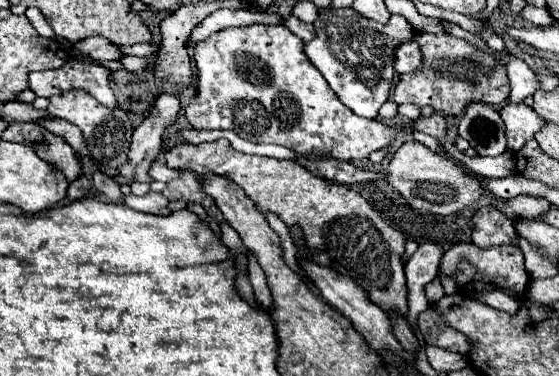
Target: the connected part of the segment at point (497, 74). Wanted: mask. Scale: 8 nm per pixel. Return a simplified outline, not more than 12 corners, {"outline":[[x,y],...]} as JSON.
{"outline":[[414,32],[422,64],[396,104],[458,116],[510,94],[504,56],[454,34]]}

